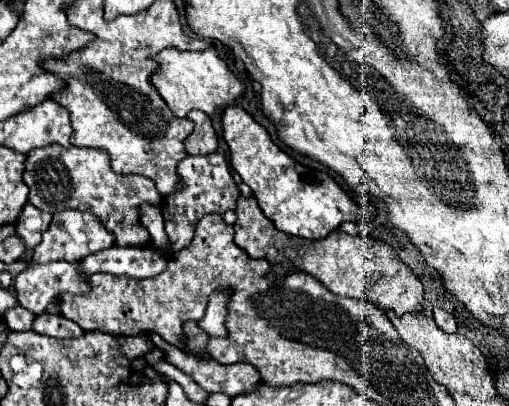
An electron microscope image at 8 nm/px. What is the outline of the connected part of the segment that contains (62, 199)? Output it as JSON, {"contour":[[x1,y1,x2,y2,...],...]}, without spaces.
{"contour":[[49,145,33,149,25,161,25,185,29,187,29,203,47,213,63,209,89,211,117,237,119,247,145,247,149,233,139,221,139,205,159,205,161,195,149,177,119,175,109,165,109,155,103,149,61,147]]}

